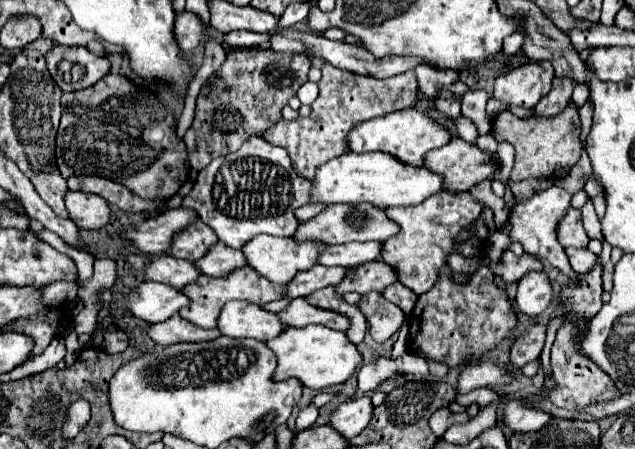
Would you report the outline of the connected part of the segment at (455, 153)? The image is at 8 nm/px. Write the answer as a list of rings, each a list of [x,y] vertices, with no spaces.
[[[453,138],[449,144],[431,150],[425,156],[425,168],[437,168],[439,174],[445,174],[445,190],[451,192],[467,192],[499,170],[493,156],[463,138]]]

